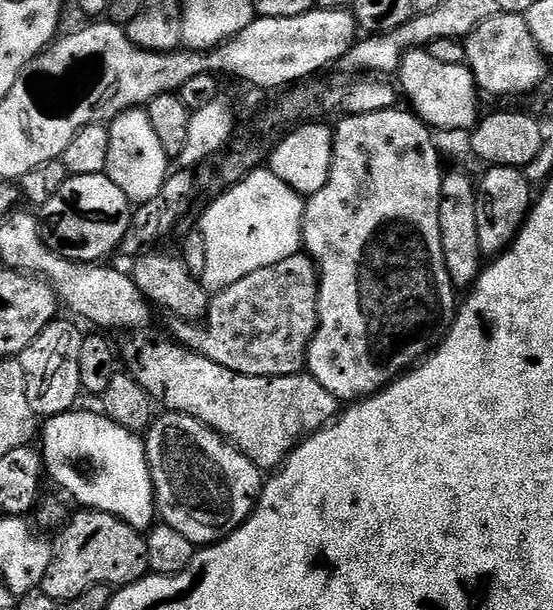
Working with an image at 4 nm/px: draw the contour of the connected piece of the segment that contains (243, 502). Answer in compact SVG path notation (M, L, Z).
M166 412L155 417L151 422L149 430L145 431L144 441L146 444L146 459L148 460L148 468L150 475L154 481L154 505L156 507L156 514L165 525L176 528L176 532L180 532L183 536L188 536L188 540L194 542L195 547L201 548L209 546L215 542L219 542L222 538L227 538L230 533L236 528L240 528L248 520L248 516L254 511L254 505L258 502L258 497L262 494L262 487L264 485L263 471L258 469L256 464L252 464L252 460L248 460L248 456L244 456L236 447L227 442L225 438L220 437L212 428L208 428L199 420L187 414L180 414L177 412Z

